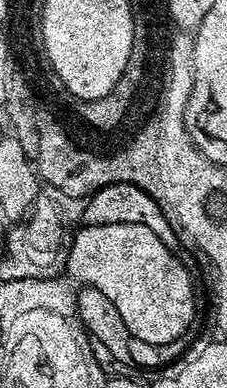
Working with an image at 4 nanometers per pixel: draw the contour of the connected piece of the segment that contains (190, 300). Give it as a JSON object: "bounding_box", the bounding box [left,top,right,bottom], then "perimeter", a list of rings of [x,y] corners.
{"bounding_box":[66,223,196,345],"perimeter":[[[126,223],[90,225],[72,238],[66,273],[73,282],[102,291],[117,307],[135,340],[155,345],[170,343],[184,337],[196,317],[192,277],[172,252],[150,227]]]}

